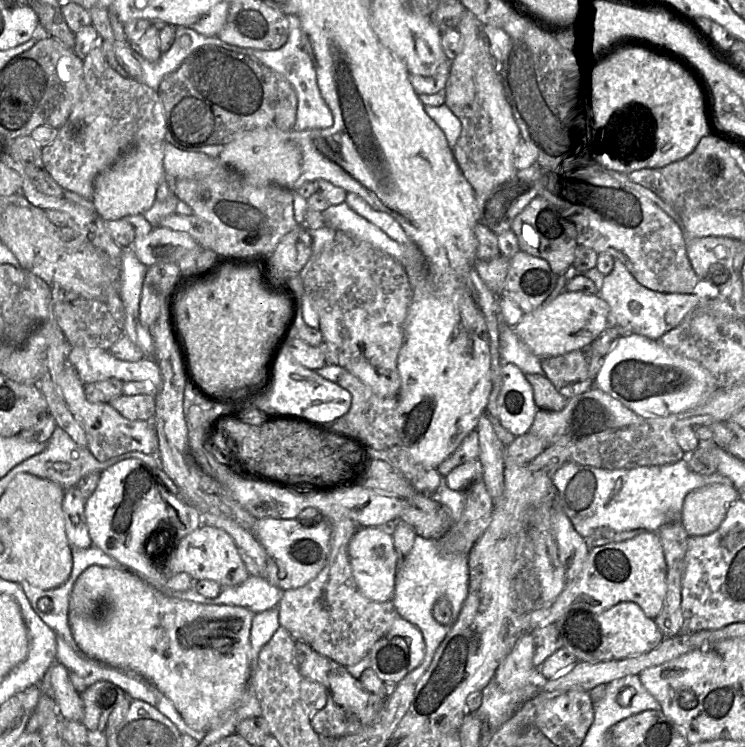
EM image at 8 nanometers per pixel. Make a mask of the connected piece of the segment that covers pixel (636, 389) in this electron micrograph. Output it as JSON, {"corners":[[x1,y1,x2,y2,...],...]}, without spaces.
{"corners":[[625,333,607,354,594,387,610,394,642,416,667,416,694,408,719,387,714,376,697,361,677,354,659,340]]}

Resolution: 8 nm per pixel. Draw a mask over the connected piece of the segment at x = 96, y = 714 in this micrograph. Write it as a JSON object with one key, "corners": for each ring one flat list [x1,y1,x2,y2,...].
{"corners":[[100,680,89,685,80,696,84,708,81,723,88,730,104,731,110,714,127,693,113,682]]}

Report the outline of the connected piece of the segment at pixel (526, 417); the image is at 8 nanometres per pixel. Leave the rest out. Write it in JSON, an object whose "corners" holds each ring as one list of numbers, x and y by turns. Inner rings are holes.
{"corners":[[504,363,502,384,497,398,498,419,515,437,529,432,539,410,534,400,533,387,520,368]]}

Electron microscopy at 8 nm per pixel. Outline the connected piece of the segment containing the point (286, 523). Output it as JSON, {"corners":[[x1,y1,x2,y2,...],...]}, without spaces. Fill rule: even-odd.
{"corners":[[261,518,255,523,254,534,267,553,267,580,284,591,314,579,330,554,332,529,326,519,318,525,307,526,296,519]]}

